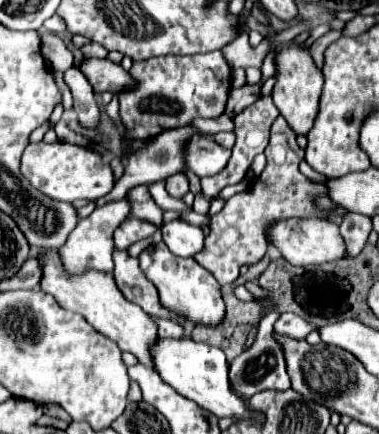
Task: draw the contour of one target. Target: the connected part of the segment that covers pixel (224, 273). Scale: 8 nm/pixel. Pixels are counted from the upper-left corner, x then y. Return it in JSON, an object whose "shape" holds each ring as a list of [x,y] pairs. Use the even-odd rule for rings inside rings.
{"shape":[[[278,116],[272,124],[270,144],[266,148],[268,164],[264,172],[252,182],[250,190],[244,194],[236,194],[226,200],[224,208],[212,216],[212,232],[204,240],[204,250],[194,256],[194,260],[204,266],[220,286],[234,284],[238,280],[238,270],[242,264],[256,264],[268,248],[266,226],[280,218],[326,218],[326,212],[320,212],[312,200],[316,194],[326,192],[322,184],[310,182],[300,170],[298,164],[304,160],[304,150],[296,144],[296,134],[288,126],[284,116]]]}

